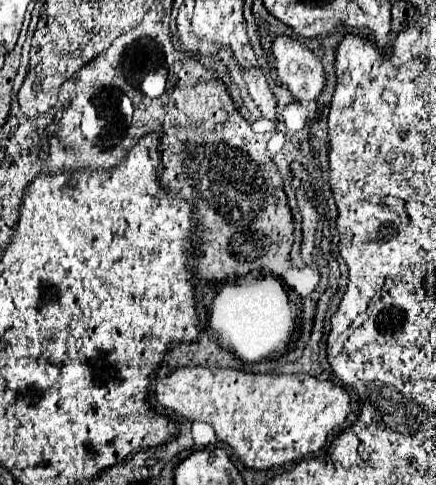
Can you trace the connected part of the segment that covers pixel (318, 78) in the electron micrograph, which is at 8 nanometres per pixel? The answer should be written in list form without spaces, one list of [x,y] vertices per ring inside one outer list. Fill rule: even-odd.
[[[277,36],[272,47],[281,84],[297,100],[315,100],[325,86],[321,60],[303,44],[289,36]]]

